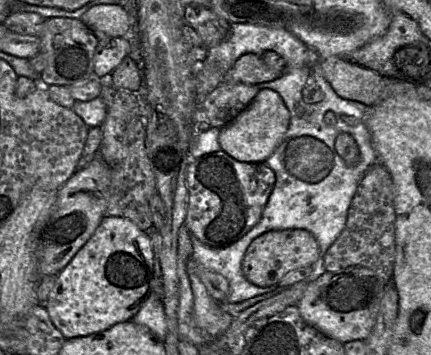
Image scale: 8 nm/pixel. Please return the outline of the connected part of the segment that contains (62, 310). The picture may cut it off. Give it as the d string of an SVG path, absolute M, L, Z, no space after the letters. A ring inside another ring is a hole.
M105 216L88 241L58 273L44 305L65 339L88 336L131 320L150 294L152 277L153 248L148 233L126 218Z

